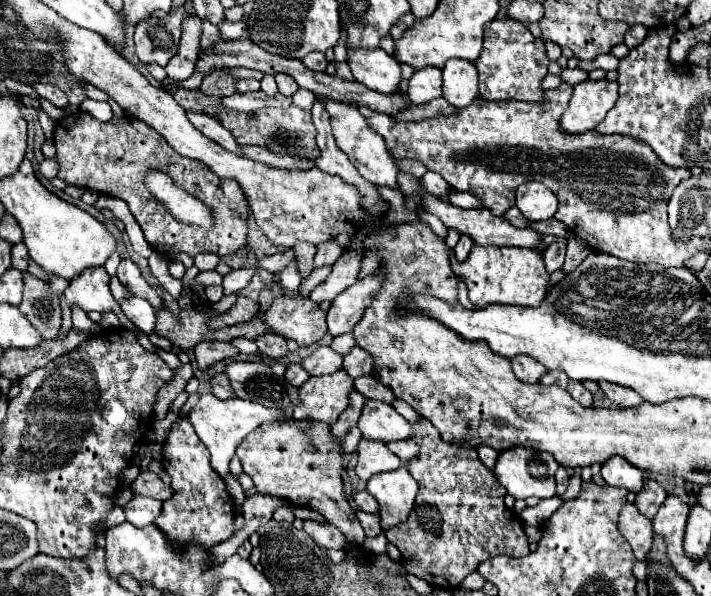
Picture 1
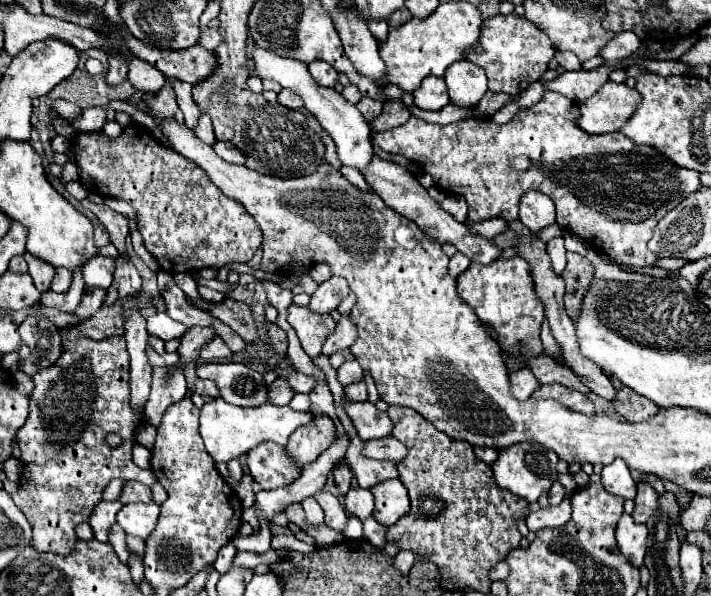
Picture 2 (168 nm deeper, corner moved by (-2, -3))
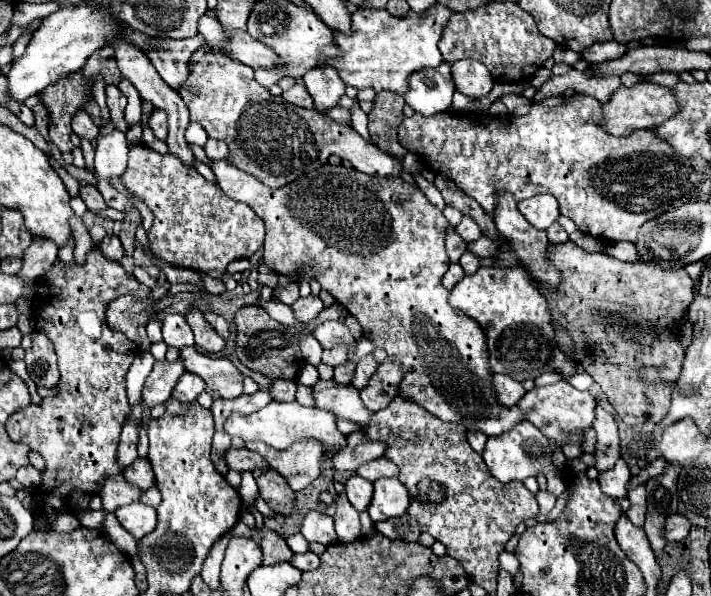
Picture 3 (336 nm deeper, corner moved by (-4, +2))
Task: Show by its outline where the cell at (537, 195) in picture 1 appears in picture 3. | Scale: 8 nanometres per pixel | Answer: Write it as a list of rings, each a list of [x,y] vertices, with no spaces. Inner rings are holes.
[[[535,195],[531,199],[519,201],[519,211],[535,229],[541,231],[545,231],[559,217],[559,205],[551,195]]]

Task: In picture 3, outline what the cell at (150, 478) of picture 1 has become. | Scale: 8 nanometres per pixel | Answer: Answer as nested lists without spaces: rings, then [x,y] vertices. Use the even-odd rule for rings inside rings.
[[[115,475],[111,479],[107,479],[107,483],[99,489],[99,497],[103,501],[103,509],[105,511],[115,511],[121,505],[129,505],[133,501],[139,501],[141,491],[137,487],[131,487],[123,475]]]

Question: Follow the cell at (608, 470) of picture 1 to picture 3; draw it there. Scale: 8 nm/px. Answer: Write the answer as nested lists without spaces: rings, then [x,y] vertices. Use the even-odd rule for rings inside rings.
[[[619,459],[613,469],[601,471],[599,477],[597,477],[601,491],[609,497],[625,497],[629,479],[631,479],[631,473],[629,473],[629,467],[623,459]]]

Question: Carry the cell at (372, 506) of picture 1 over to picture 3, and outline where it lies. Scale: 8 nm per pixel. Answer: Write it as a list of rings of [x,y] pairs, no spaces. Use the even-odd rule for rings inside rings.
[[[353,475],[345,481],[345,491],[347,491],[347,499],[349,503],[361,513],[369,507],[371,503],[371,497],[373,497],[373,483],[359,477],[359,475]]]

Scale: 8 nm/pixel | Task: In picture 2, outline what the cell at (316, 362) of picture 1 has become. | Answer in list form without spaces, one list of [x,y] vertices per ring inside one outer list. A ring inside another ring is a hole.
[[[293,372],[287,380],[289,380],[289,384],[291,384],[291,388],[295,392],[311,392],[315,388],[315,384],[317,384],[317,378],[307,376],[303,372]]]

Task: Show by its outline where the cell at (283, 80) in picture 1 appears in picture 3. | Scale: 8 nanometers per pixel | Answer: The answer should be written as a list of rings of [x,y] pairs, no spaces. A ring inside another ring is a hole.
[[[295,83],[289,91],[283,93],[283,99],[291,105],[297,105],[303,109],[313,109],[313,99],[311,99],[311,95],[303,83]]]

